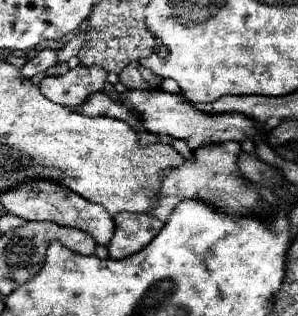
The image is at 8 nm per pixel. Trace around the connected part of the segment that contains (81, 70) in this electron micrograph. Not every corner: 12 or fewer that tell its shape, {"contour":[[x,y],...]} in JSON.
{"contour":[[75,67],[45,77],[41,93],[53,103],[81,105],[101,91],[107,73]]}

